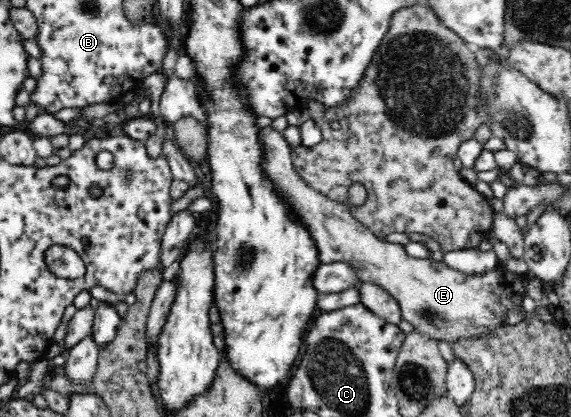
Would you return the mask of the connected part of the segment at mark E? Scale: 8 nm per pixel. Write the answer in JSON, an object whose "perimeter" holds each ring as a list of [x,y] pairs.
{"perimeter":[[[265,126],[259,131],[259,144],[265,150],[265,161],[261,163],[263,172],[267,174],[267,178],[271,178],[273,188],[277,190],[277,194],[283,196],[287,206],[291,206],[293,214],[307,226],[307,230],[319,250],[320,263],[349,263],[357,270],[357,276],[361,282],[380,286],[399,303],[403,320],[413,324],[414,331],[430,335],[430,338],[435,342],[447,342],[453,345],[458,343],[460,339],[467,339],[467,337],[495,334],[508,325],[505,318],[509,311],[517,310],[525,313],[522,301],[528,297],[527,284],[534,279],[531,273],[519,274],[503,265],[497,265],[484,274],[465,274],[449,267],[439,255],[425,259],[411,257],[405,250],[404,242],[399,244],[379,239],[371,230],[359,223],[355,216],[351,215],[349,206],[322,196],[319,191],[306,185],[291,162],[292,147],[285,140],[283,132],[276,131],[271,126]]]}

